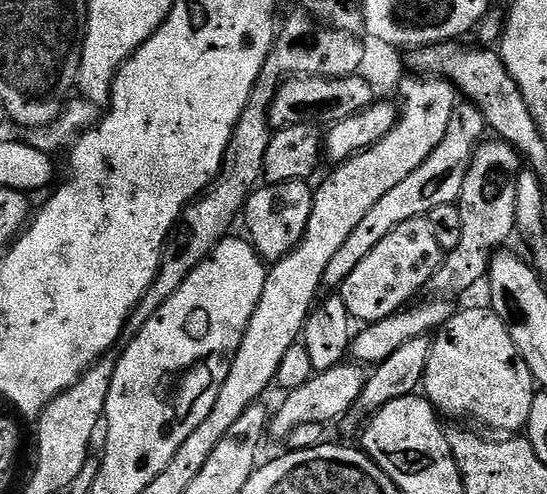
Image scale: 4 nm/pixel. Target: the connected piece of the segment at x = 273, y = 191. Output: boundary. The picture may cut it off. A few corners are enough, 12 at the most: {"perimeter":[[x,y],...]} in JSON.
{"perimeter":[[264,184],[247,199],[252,245],[280,261],[305,235],[312,186]]}

